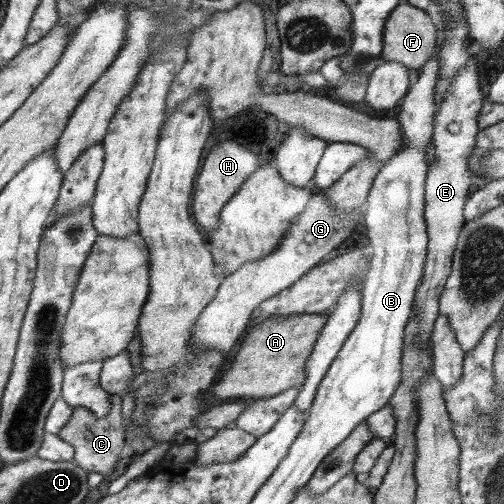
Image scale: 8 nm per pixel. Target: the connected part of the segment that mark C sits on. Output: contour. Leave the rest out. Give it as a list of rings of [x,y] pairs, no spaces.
[[[113,393],[112,395],[112,412],[106,418],[98,418],[93,410],[86,406],[75,407],[75,413],[68,426],[62,430],[60,436],[76,447],[77,462],[84,467],[89,473],[99,472],[108,477],[120,462],[123,455],[128,453],[129,447],[126,437],[127,421],[122,416],[121,395]]]

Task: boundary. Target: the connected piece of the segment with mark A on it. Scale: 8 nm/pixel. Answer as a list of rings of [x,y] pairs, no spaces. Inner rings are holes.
[[[292,313],[286,316],[274,315],[259,325],[250,325],[234,361],[215,386],[214,403],[232,400],[251,402],[290,388],[300,391],[307,377],[306,361],[328,319],[329,313]]]

